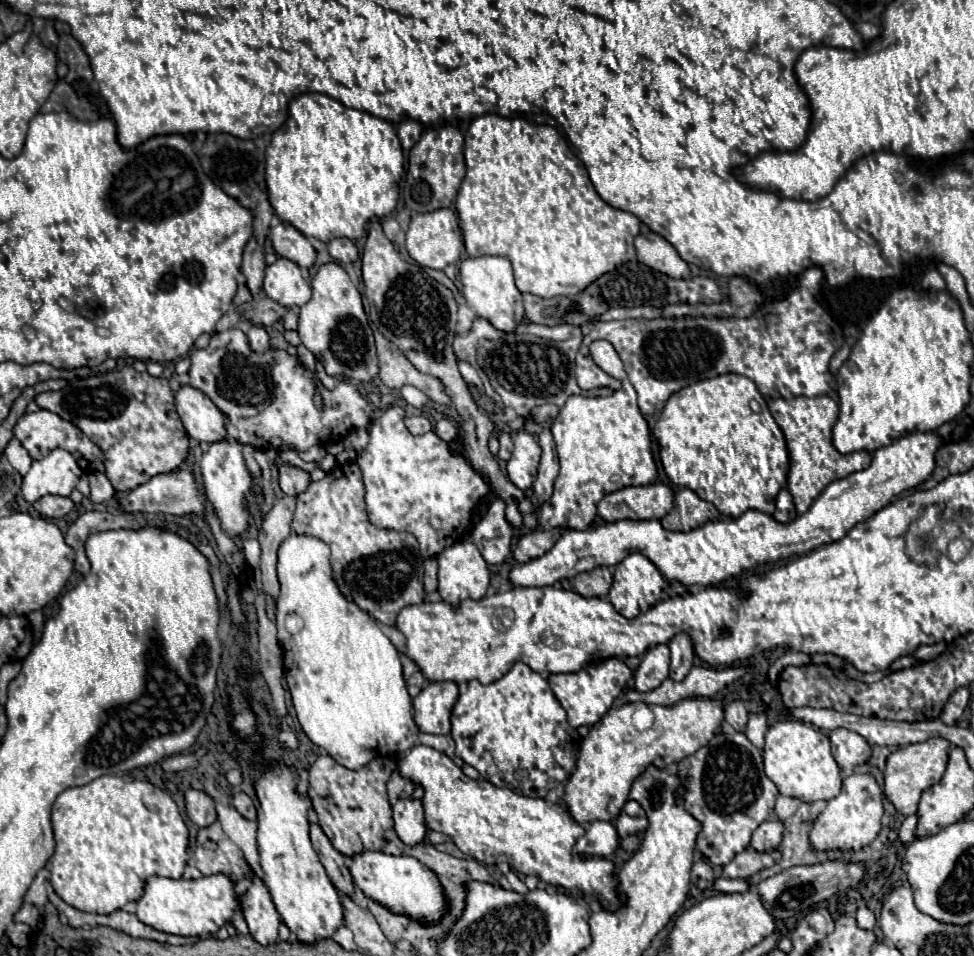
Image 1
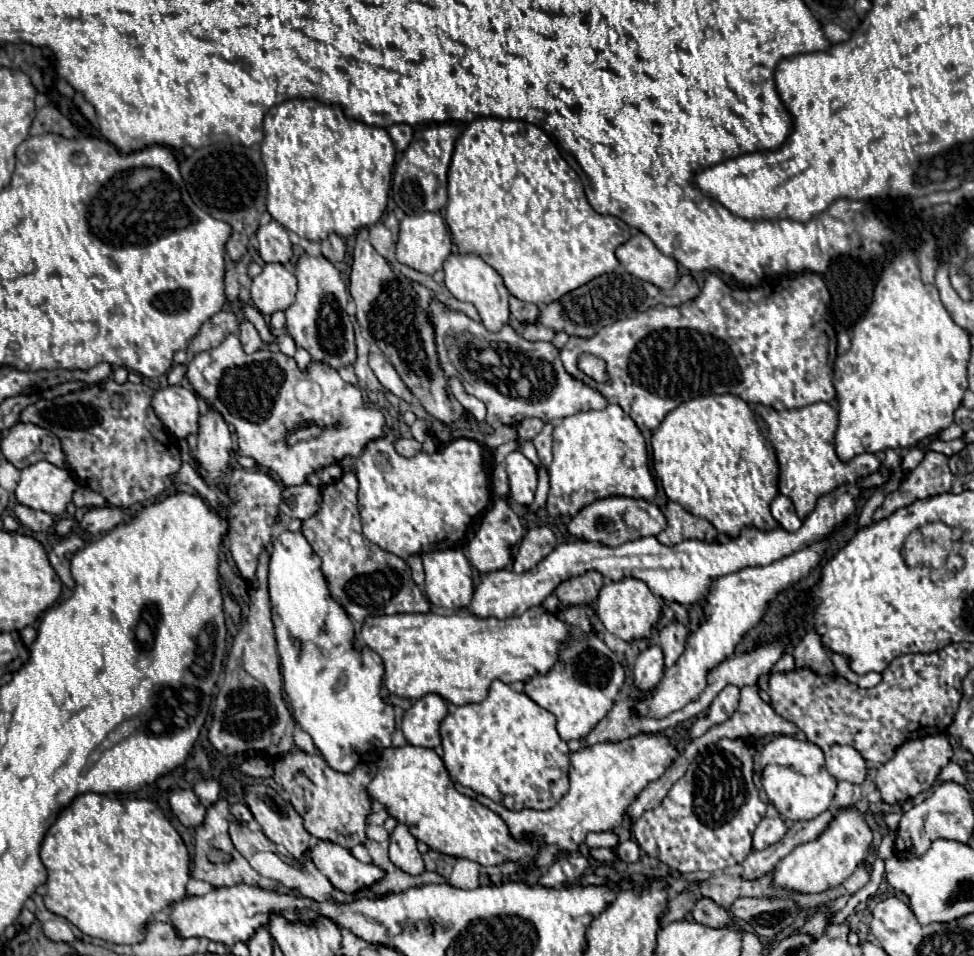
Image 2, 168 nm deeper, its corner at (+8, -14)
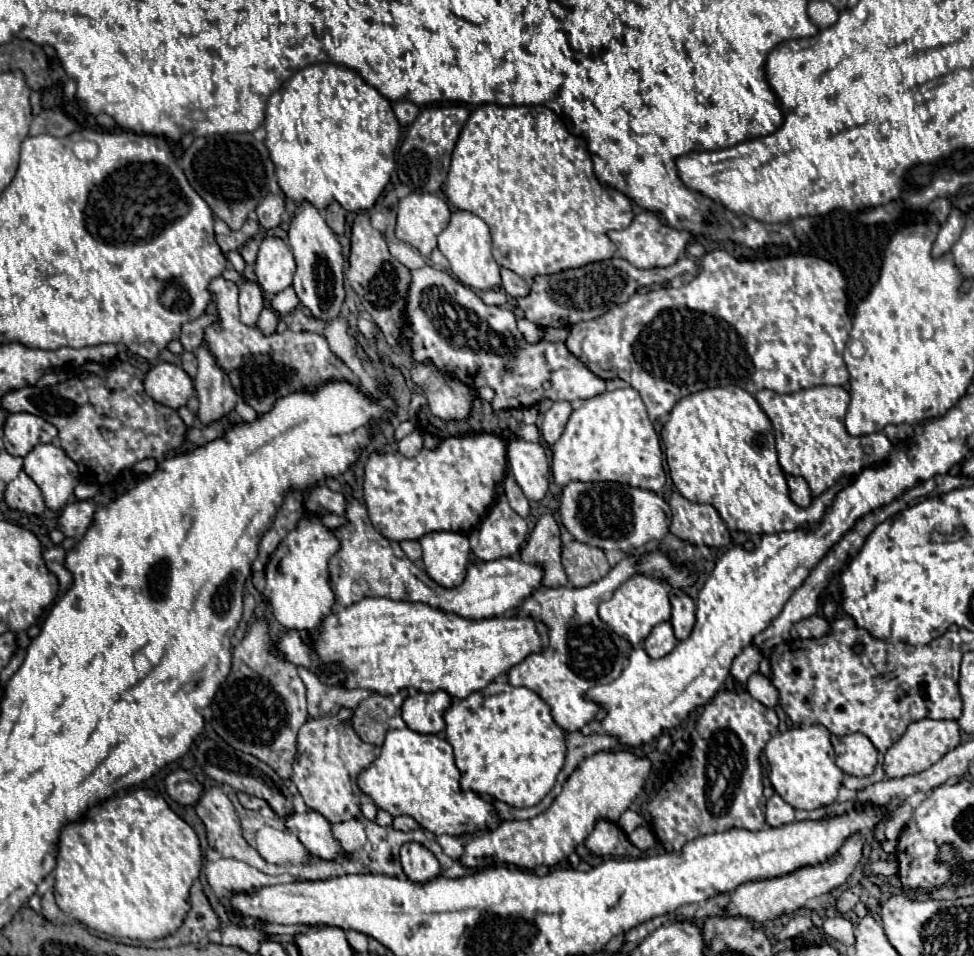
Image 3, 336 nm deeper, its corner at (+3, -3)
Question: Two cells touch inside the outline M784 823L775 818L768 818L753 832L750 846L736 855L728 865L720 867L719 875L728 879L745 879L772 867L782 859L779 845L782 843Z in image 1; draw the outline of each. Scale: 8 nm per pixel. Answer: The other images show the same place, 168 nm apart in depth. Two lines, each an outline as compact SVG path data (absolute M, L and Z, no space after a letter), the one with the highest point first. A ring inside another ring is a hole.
M768 818L761 823L753 832L750 846L756 851L779 848L783 840L784 823L775 818Z
M749 846L742 853L736 855L728 865L720 867L719 875L728 879L748 880L762 869L772 867L780 859L782 859L782 852L779 848L756 851Z

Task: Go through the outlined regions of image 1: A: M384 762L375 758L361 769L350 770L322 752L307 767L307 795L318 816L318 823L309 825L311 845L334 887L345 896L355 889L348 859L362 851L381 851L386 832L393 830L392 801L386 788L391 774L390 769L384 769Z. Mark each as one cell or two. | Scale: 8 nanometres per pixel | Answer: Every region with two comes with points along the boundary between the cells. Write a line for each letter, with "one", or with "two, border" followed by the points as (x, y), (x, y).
A: two, border (319, 823), (331, 844), (347, 859)

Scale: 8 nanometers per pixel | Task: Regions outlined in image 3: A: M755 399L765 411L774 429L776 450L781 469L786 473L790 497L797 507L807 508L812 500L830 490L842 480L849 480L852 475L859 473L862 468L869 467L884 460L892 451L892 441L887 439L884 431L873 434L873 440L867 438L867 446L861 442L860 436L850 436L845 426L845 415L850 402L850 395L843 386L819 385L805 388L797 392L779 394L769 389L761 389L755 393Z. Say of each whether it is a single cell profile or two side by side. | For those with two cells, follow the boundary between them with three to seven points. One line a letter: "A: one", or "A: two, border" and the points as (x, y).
A: two, border (786, 475), (799, 475), (808, 484), (813, 498)

